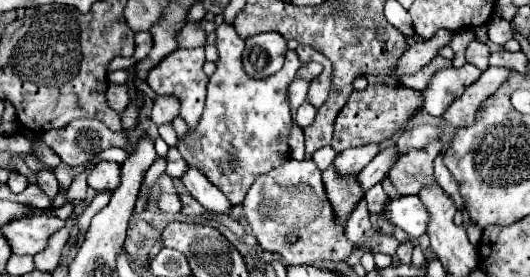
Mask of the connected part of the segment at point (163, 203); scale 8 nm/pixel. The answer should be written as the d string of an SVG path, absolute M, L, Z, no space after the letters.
M162 194L157 202L158 207L164 212L180 212L182 204L178 194Z

